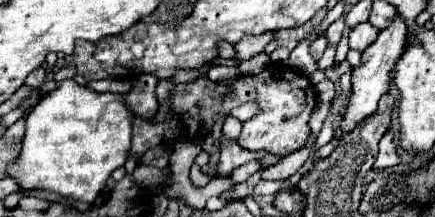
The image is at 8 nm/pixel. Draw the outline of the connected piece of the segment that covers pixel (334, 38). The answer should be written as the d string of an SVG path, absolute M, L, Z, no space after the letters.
M340 16L340 18L338 18L338 20L328 28L328 32L326 32L326 36L328 36L328 44L338 44L338 42L340 42L344 26L346 26L344 16Z

